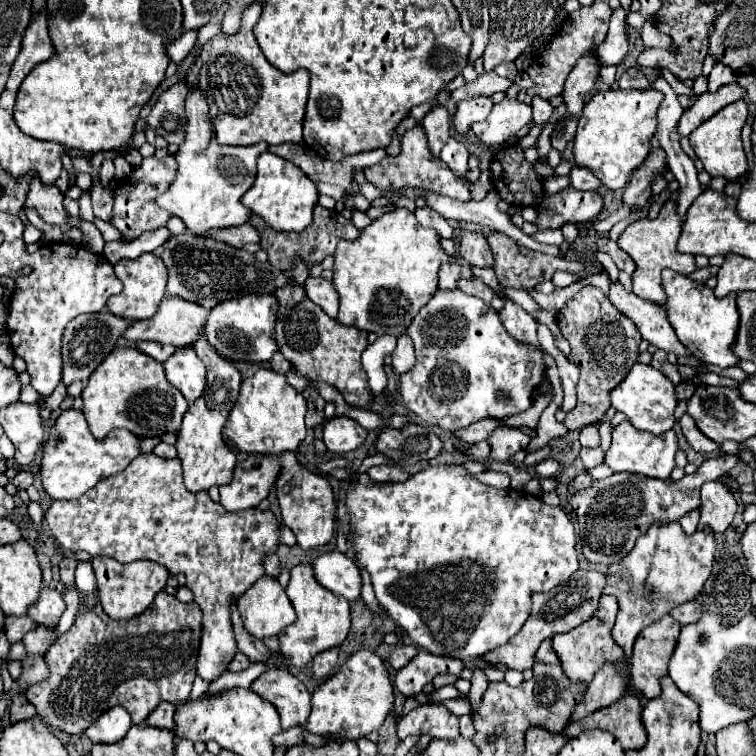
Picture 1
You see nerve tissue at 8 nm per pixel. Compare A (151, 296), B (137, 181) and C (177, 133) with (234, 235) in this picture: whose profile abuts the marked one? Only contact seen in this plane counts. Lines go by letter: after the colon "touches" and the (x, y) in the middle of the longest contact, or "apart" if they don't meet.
A: apart
B: apart
C: apart

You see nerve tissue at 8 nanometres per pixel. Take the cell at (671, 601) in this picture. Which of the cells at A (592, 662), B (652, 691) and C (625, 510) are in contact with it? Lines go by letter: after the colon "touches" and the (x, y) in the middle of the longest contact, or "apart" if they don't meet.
A: touches (614, 625)
B: touches (642, 631)
C: touches (638, 538)

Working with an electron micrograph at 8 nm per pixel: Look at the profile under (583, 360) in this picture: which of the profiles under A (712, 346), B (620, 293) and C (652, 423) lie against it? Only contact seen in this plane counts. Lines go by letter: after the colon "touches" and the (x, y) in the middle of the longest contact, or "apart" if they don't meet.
A: apart
B: touches (626, 317)
C: touches (618, 384)

